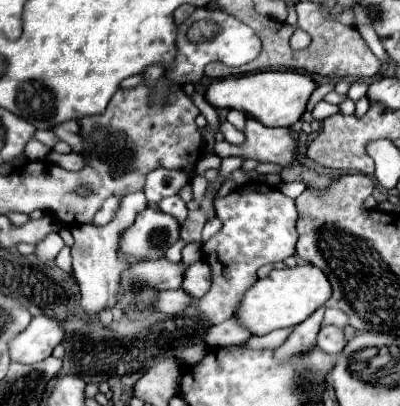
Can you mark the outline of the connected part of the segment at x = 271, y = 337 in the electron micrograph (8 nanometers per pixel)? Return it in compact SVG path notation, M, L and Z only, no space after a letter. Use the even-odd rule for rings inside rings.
M277 329L277 331L271 331L263 337L251 337L245 345L249 349L275 349L277 345L281 345L281 341L285 341L285 337L291 333L291 329Z

